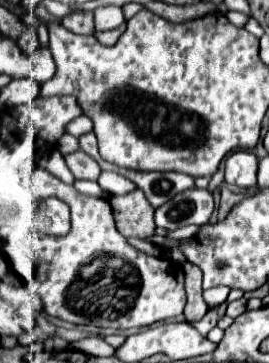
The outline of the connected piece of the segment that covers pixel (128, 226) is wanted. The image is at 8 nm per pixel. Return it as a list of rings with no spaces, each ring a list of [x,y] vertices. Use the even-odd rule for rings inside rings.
[[[141,190],[125,196],[111,196],[117,230],[125,237],[151,238],[155,232],[154,209]]]

